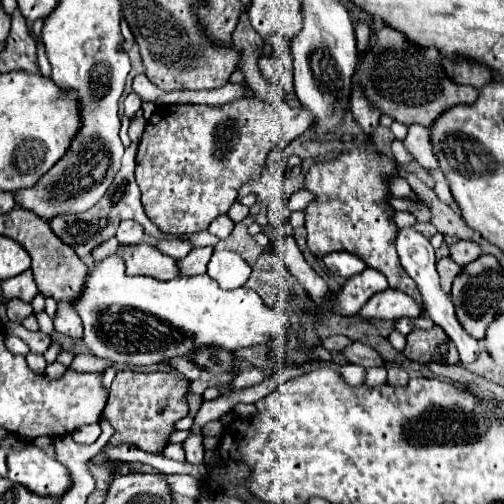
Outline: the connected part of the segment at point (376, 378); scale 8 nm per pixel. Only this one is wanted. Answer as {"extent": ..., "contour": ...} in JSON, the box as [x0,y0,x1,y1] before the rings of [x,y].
{"extent":[366,366,386,386],"contour":[[[384,366],[366,370],[366,384],[368,386],[378,386],[378,384],[384,384],[384,382],[386,382],[386,368]]]}

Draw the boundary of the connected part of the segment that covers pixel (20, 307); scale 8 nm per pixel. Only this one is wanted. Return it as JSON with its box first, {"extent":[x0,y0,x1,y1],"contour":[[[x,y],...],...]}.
{"extent":[8,300,32,324],"contour":[[[10,300],[10,306],[8,306],[10,322],[18,322],[20,324],[30,314],[32,314],[32,306],[30,304],[22,304],[20,300]]]}

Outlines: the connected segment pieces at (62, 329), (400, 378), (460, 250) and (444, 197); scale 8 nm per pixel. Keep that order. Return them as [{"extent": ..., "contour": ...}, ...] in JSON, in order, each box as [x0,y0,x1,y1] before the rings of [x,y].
[{"extent":[54,302,82,338],"contour":[[[58,302],[58,310],[54,316],[54,330],[70,338],[82,338],[82,320],[74,312],[74,308],[70,308],[70,304]]]},{"extent":[388,368,408,386],"contour":[[[388,368],[388,384],[404,386],[408,382],[408,374],[402,368]]]},{"extent":[450,242,482,266],"contour":[[[456,242],[450,246],[450,256],[460,264],[460,266],[466,266],[470,264],[472,260],[480,258],[482,256],[482,248],[476,244],[476,242]]]},{"extent":[428,168,452,204],"contour":[[[434,168],[434,170],[428,170],[428,174],[430,174],[430,176],[434,178],[434,182],[436,182],[436,186],[434,186],[434,192],[436,192],[436,196],[438,196],[442,202],[450,204],[450,202],[452,202],[452,194],[450,194],[448,182],[444,180],[442,172],[440,172],[438,168]]]}]

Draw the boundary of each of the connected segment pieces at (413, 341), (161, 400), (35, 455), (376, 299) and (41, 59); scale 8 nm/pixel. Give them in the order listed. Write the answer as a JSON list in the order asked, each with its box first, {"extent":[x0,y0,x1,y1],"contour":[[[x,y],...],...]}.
[{"extent":[404,326,458,364],"contour":[[[432,326],[430,330],[414,330],[406,336],[408,344],[404,348],[404,356],[416,362],[442,362],[442,364],[456,364],[458,350],[454,342],[442,332],[442,328]]]},{"extent":[103,368,190,454],"contour":[[[122,368],[116,372],[112,382],[103,416],[114,426],[112,440],[116,444],[128,442],[140,450],[158,454],[168,436],[174,432],[174,422],[188,414],[186,392],[190,382],[186,378],[176,378],[166,372],[134,372]]]},{"extent":[6,442,70,496],"contour":[[[26,442],[22,450],[10,448],[6,466],[10,480],[30,488],[40,496],[62,496],[70,486],[68,468],[40,450],[34,442]]]},{"extent":[358,288,422,320],"contour":[[[386,288],[384,292],[376,292],[358,312],[360,318],[382,318],[382,320],[396,320],[396,318],[418,318],[422,314],[420,304],[404,292],[394,288]]]},{"extent":[35,36,51,77],"contour":[[[35,36],[36,40],[38,40],[38,66],[39,71],[45,77],[50,77],[51,75],[51,66],[47,61],[47,56],[45,54],[45,47],[43,45],[42,39],[40,36]]]}]

